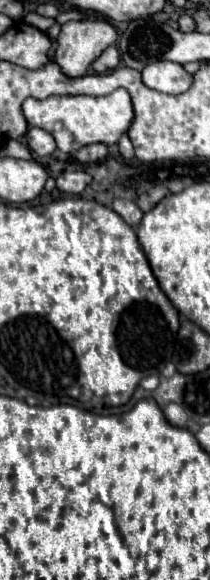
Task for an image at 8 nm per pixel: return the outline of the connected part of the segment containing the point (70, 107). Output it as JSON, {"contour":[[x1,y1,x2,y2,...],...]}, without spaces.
{"contour":[[122,88,114,90,108,96,54,96,46,100,28,98,22,104,22,110,28,124,50,132,64,154,72,154,82,146,96,142,102,142,106,146,118,144,120,136,128,132,134,120,130,94]]}

